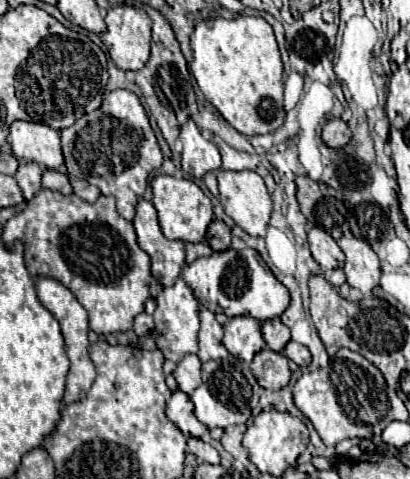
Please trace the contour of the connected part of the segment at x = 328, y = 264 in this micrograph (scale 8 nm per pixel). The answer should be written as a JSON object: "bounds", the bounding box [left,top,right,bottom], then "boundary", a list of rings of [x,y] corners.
{"bounds":[309,227,345,271],"boundary":[[[311,227],[309,229],[309,245],[311,245],[311,255],[313,259],[321,265],[323,271],[333,271],[345,265],[345,255],[335,243],[335,239],[321,227]]]}

